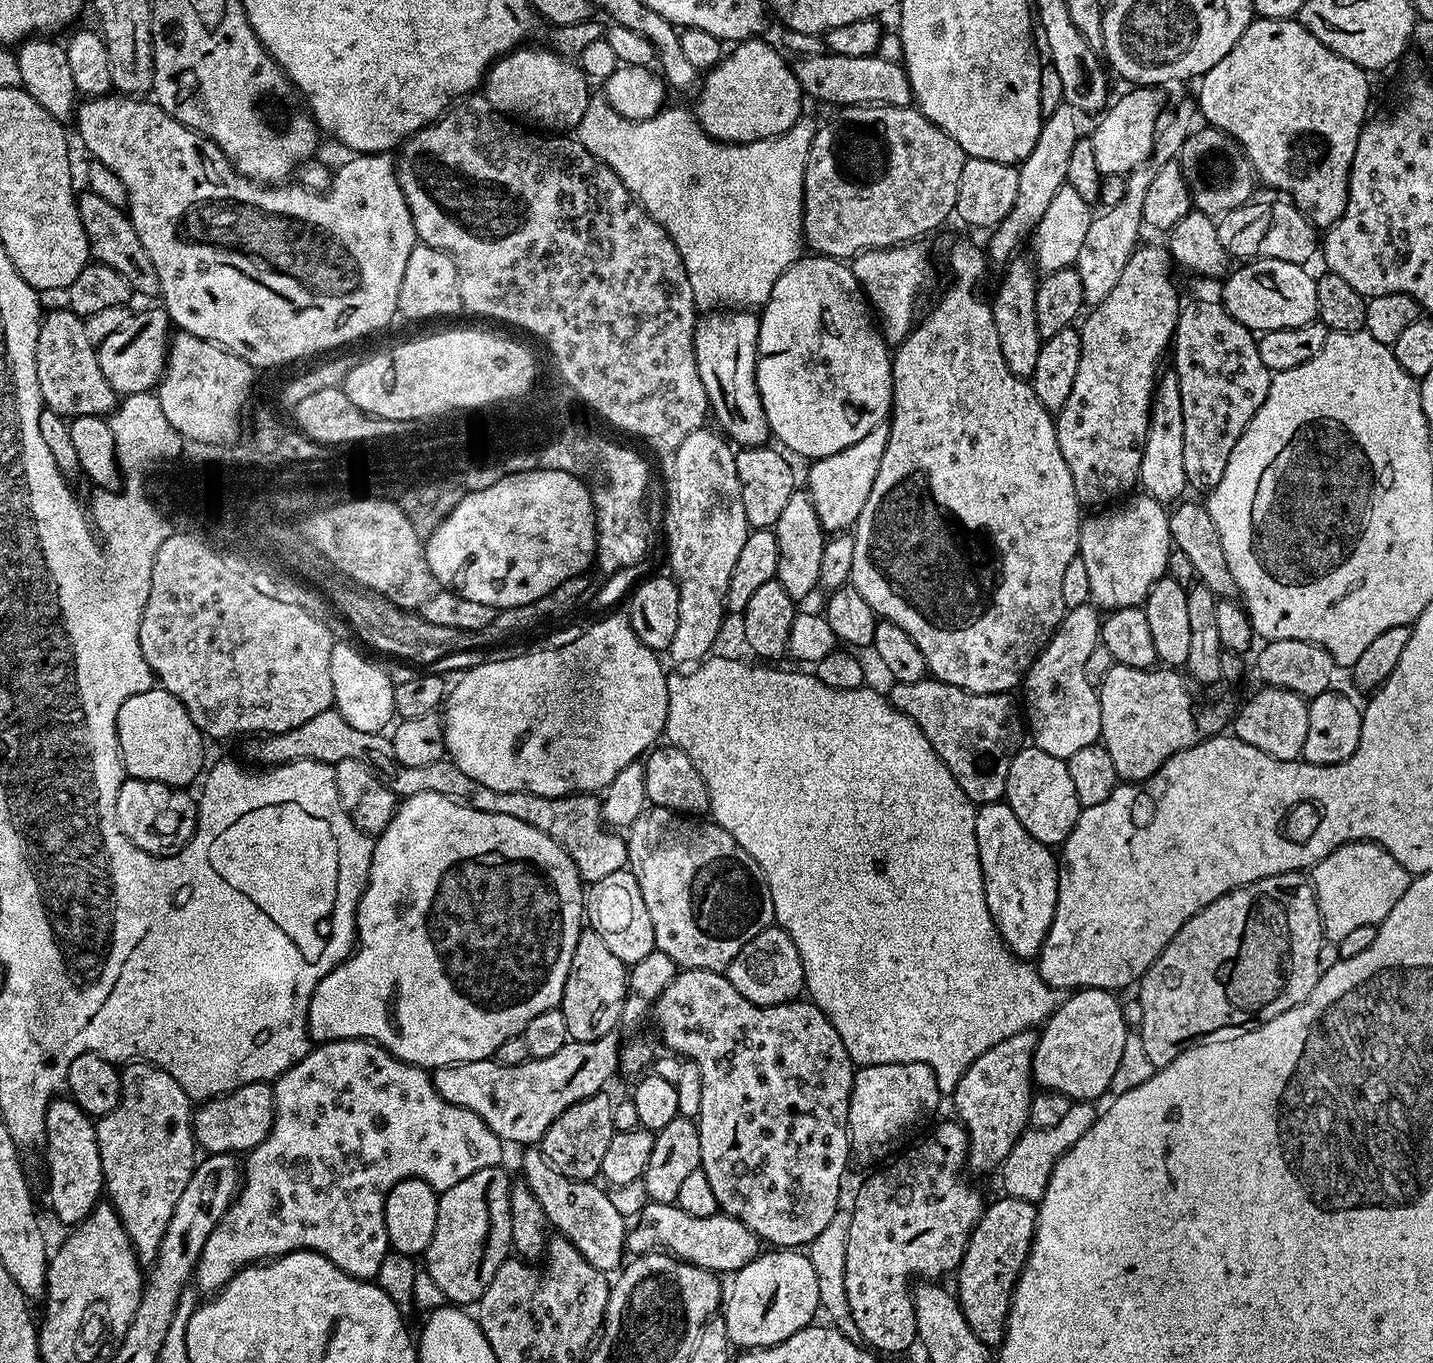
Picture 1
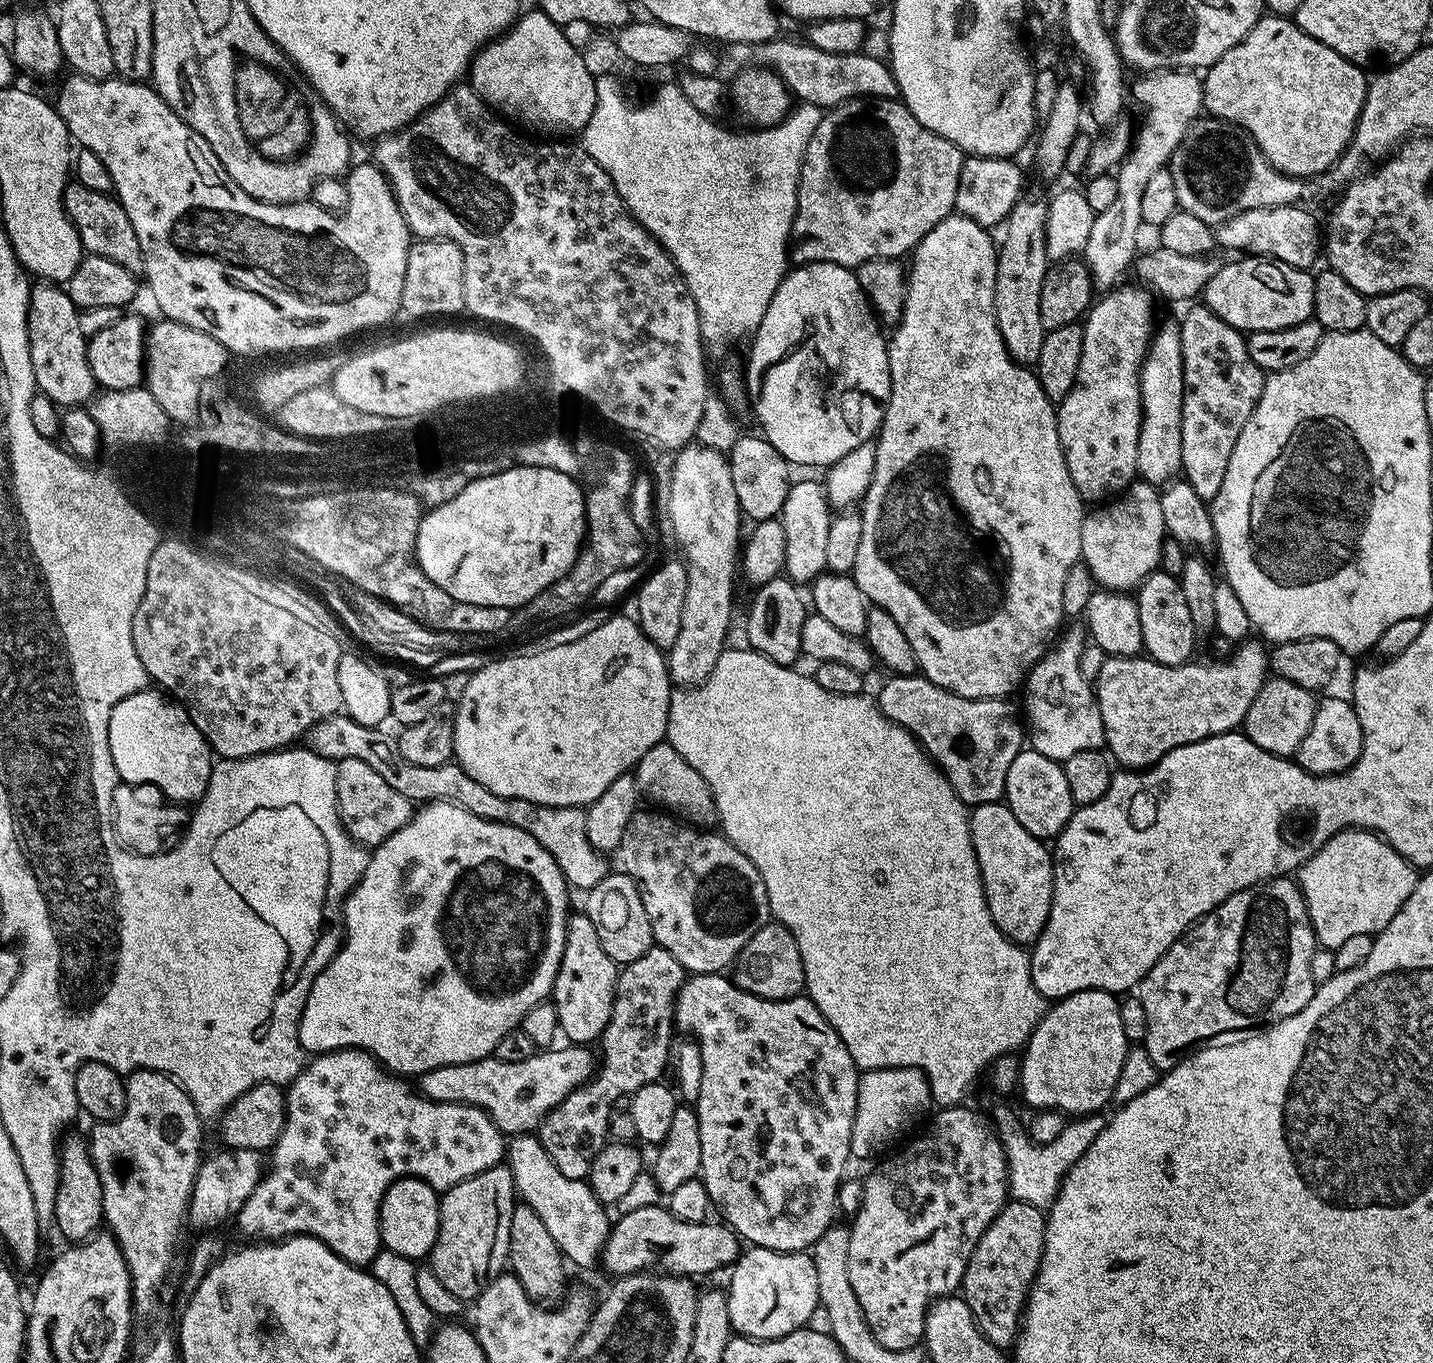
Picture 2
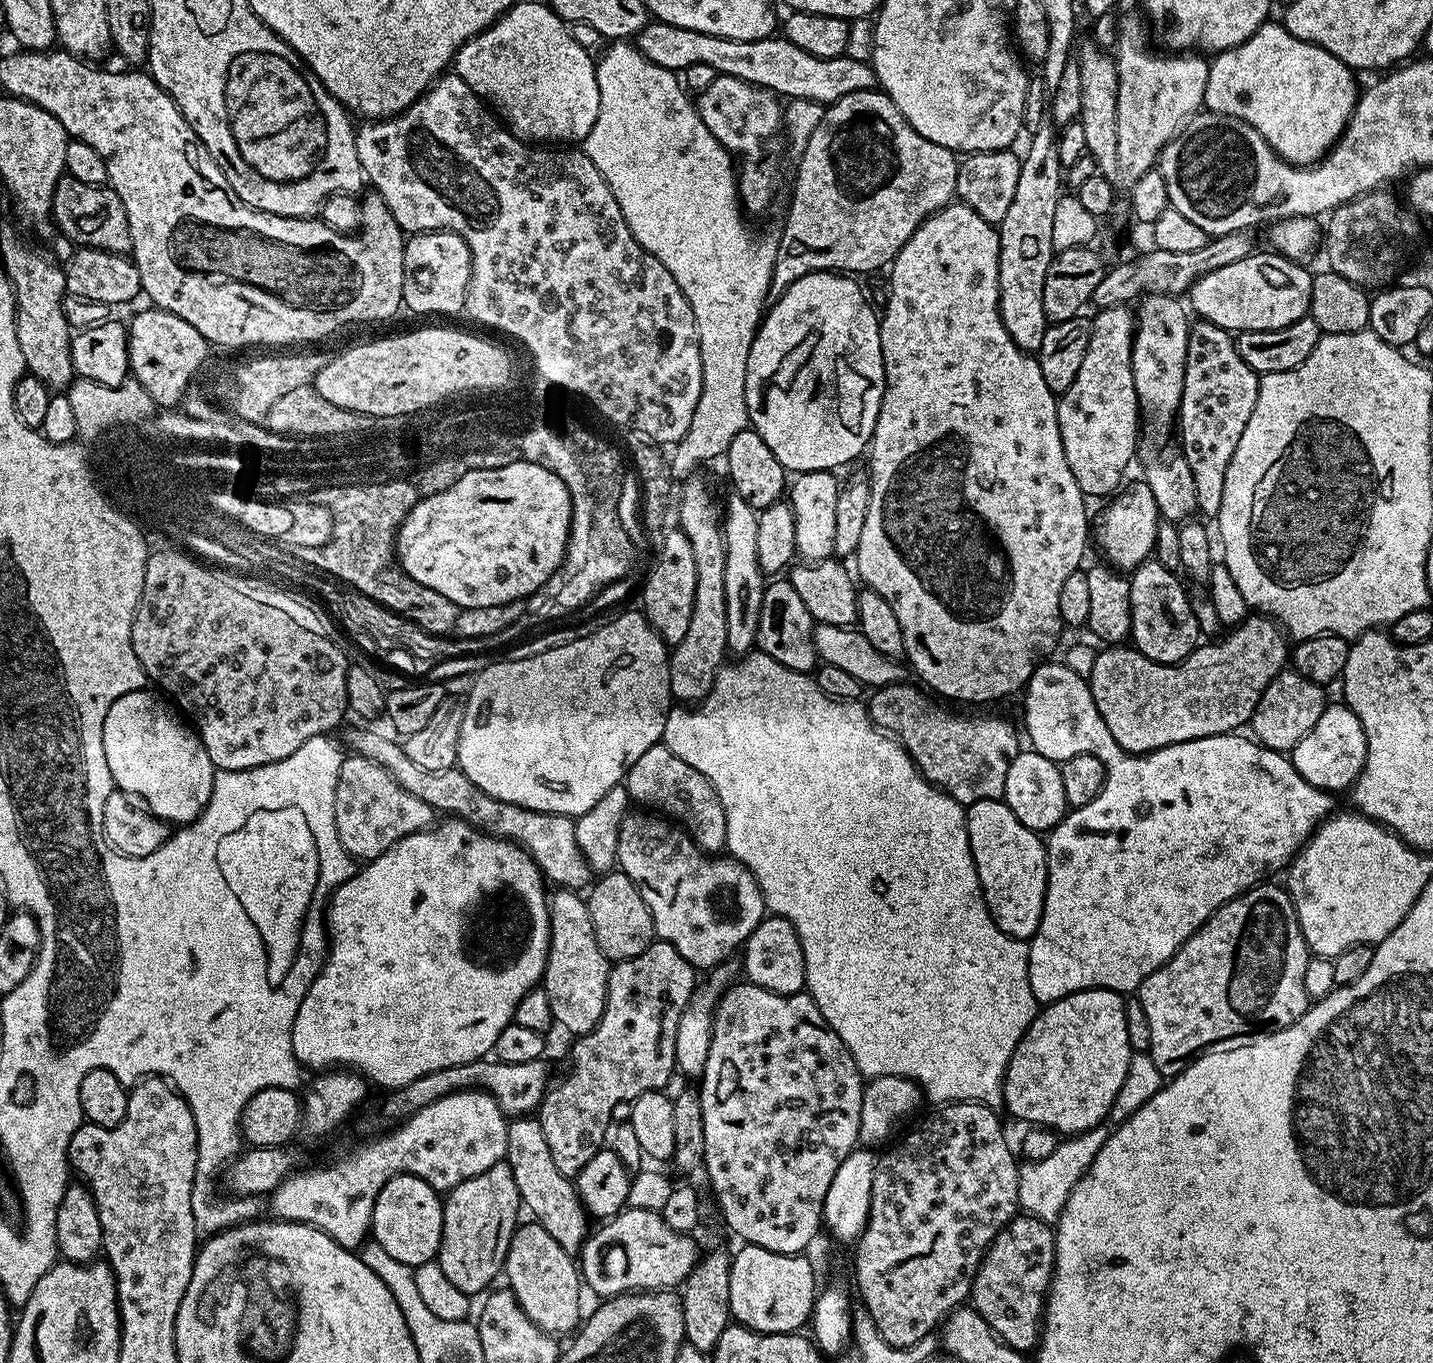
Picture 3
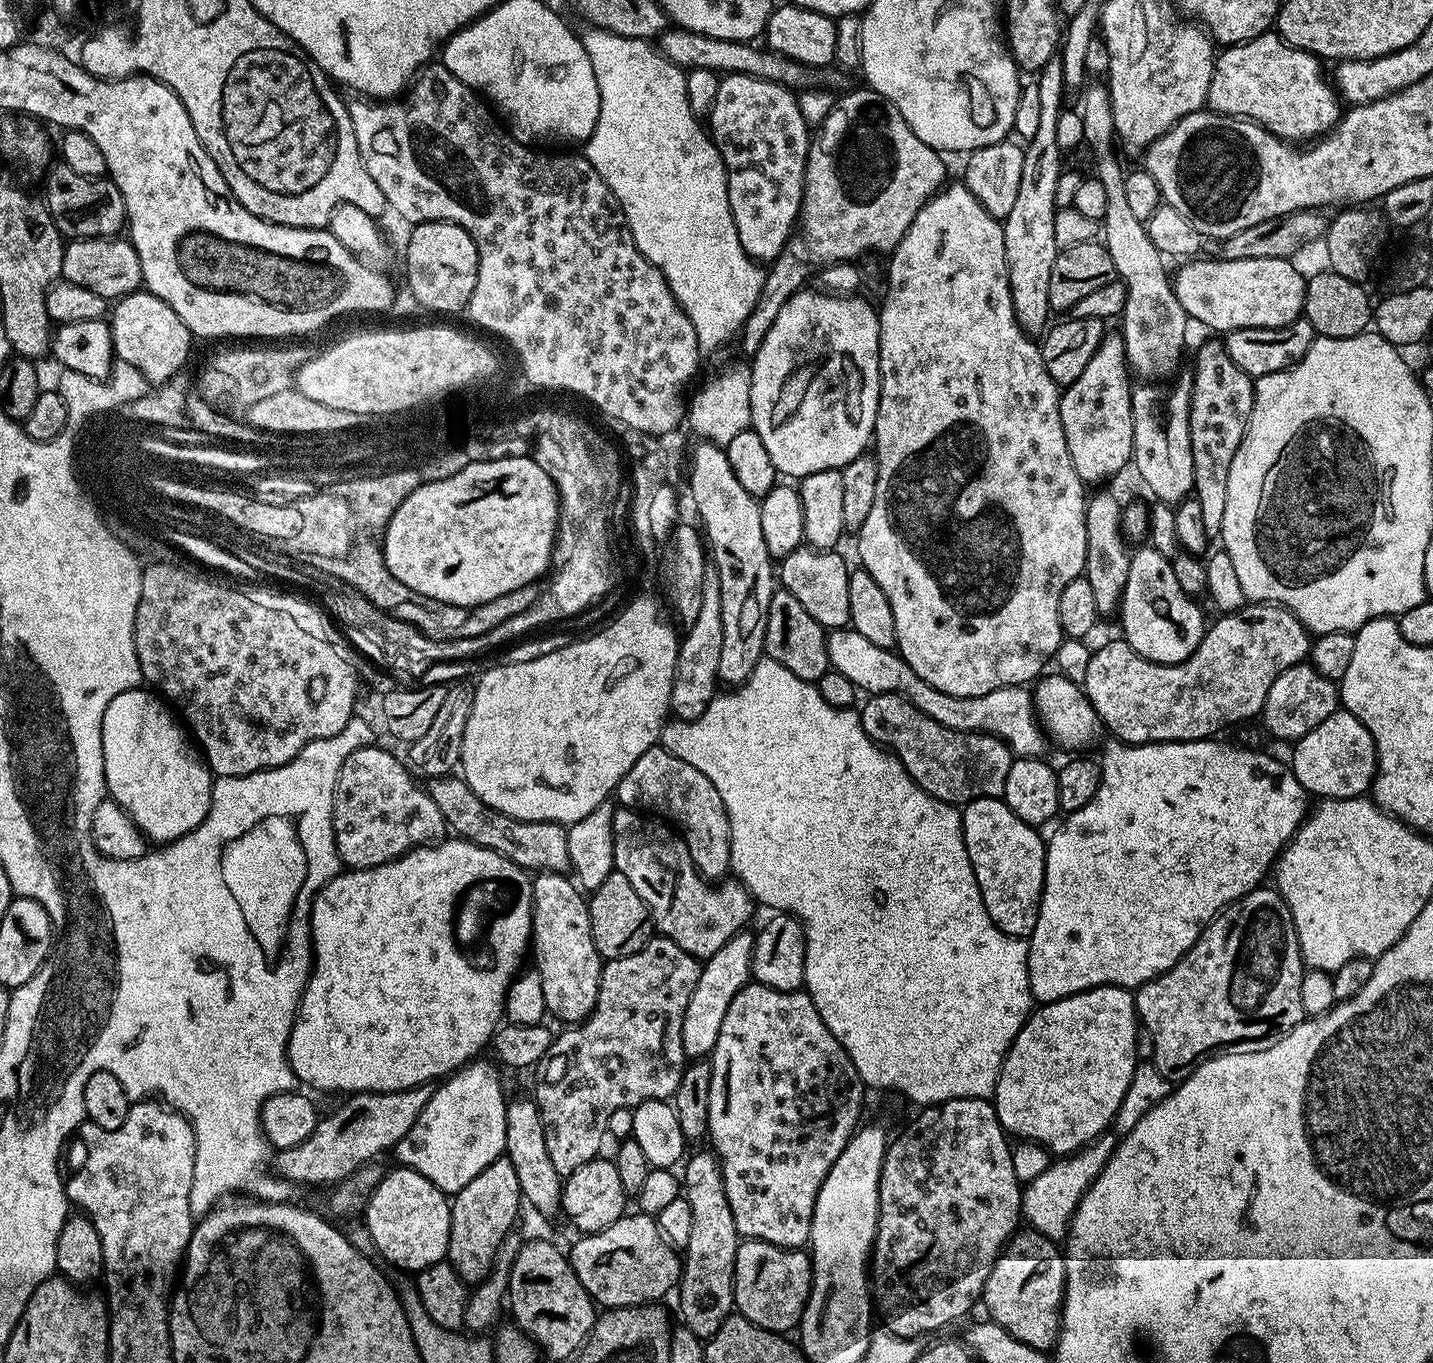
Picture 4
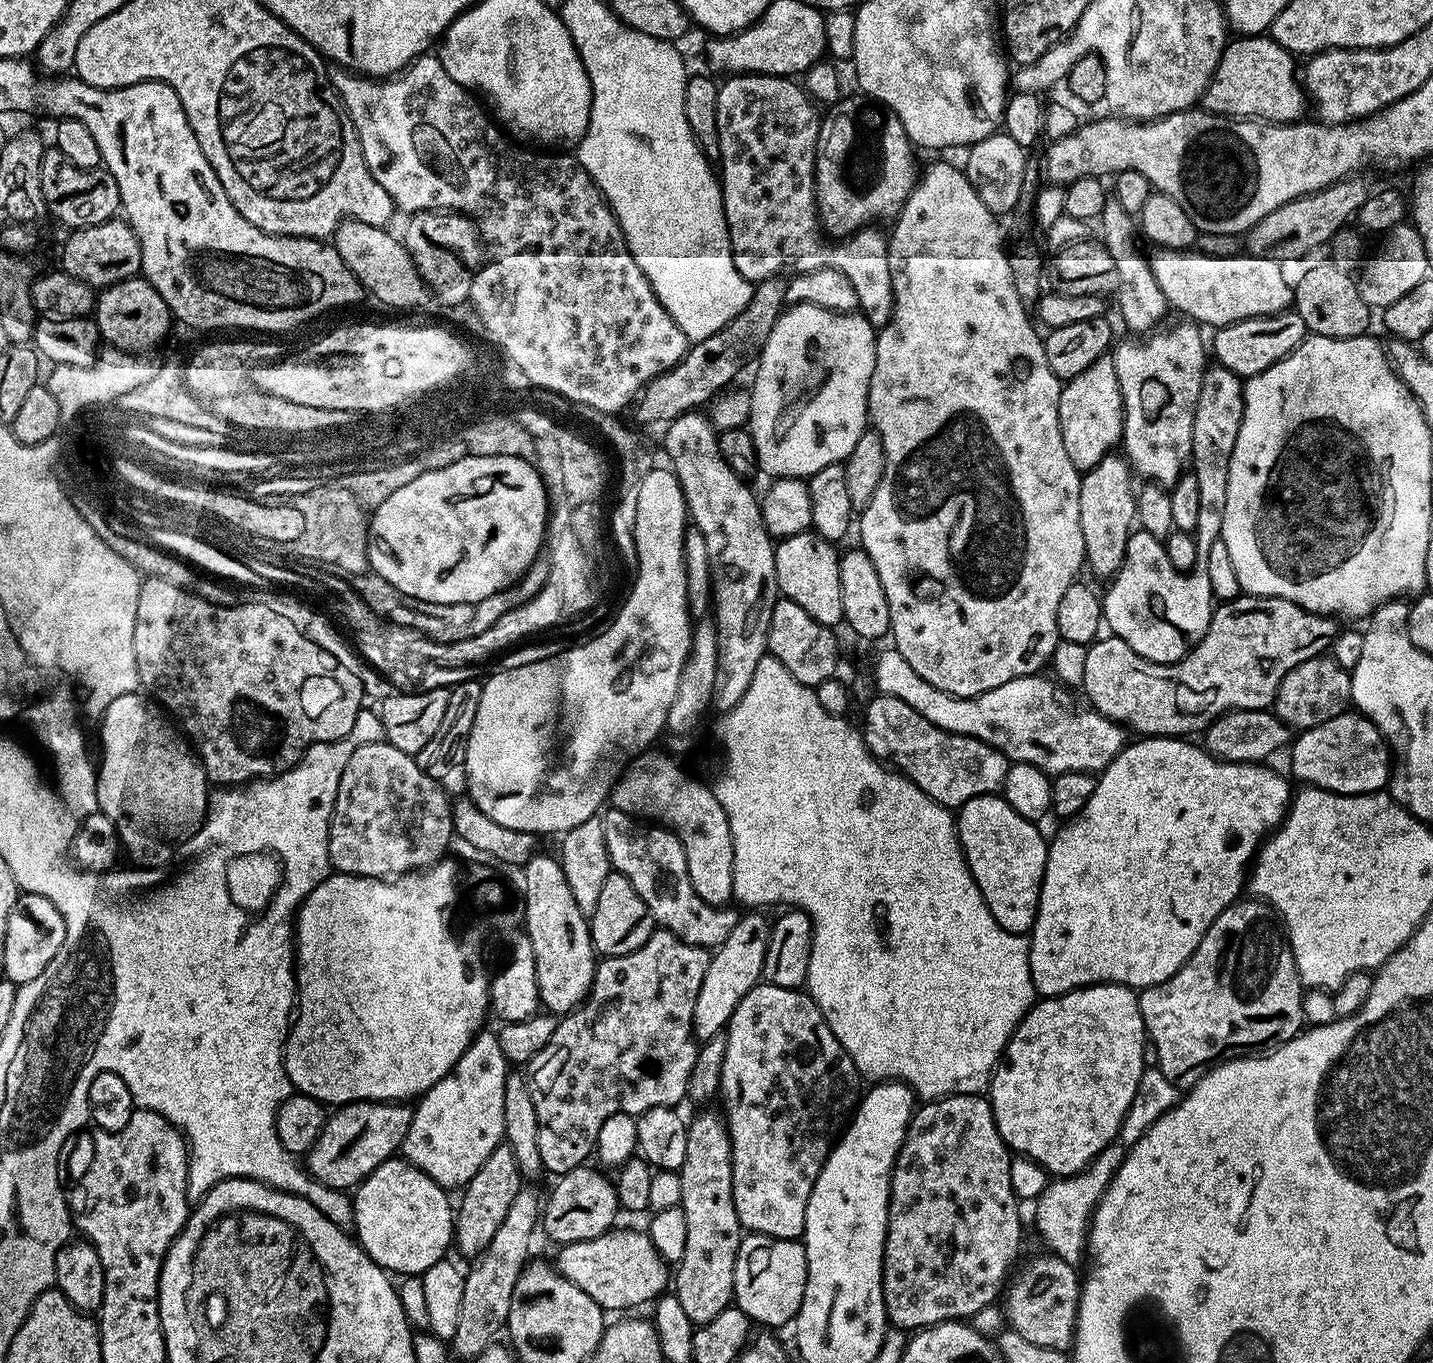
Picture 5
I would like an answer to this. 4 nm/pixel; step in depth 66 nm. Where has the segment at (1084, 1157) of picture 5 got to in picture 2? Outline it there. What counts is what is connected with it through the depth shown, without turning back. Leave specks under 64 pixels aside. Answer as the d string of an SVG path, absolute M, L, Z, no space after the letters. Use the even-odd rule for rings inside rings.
M1086 990L1073 996L1065 996L1055 1001L1045 1011L1038 1026L1032 1031L1027 1044L1023 1045L1020 1061L1018 1092L1024 1095L1029 1109L1043 1110L1054 1108L1057 1112L1072 1118L1099 1113L1109 1106L1115 1092L1115 1083L1122 1071L1123 1060L1130 1047L1128 1036L1124 1033L1124 1016L1120 1013L1120 1004L1111 992Z

